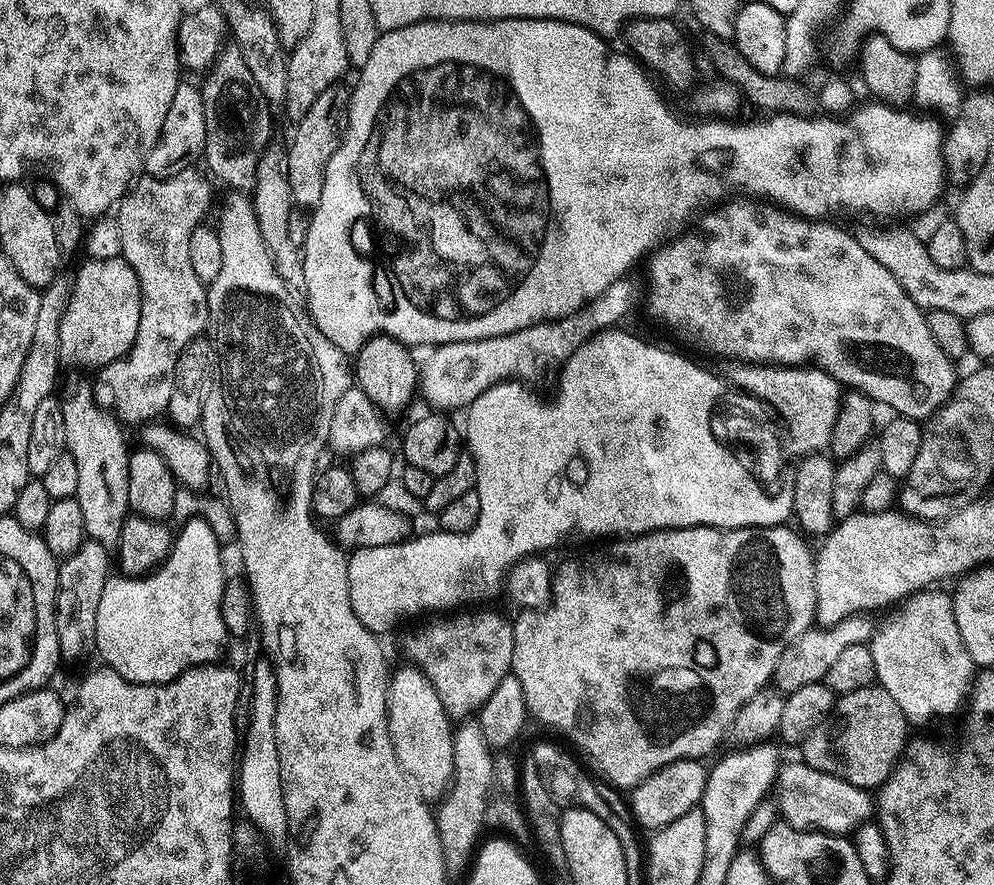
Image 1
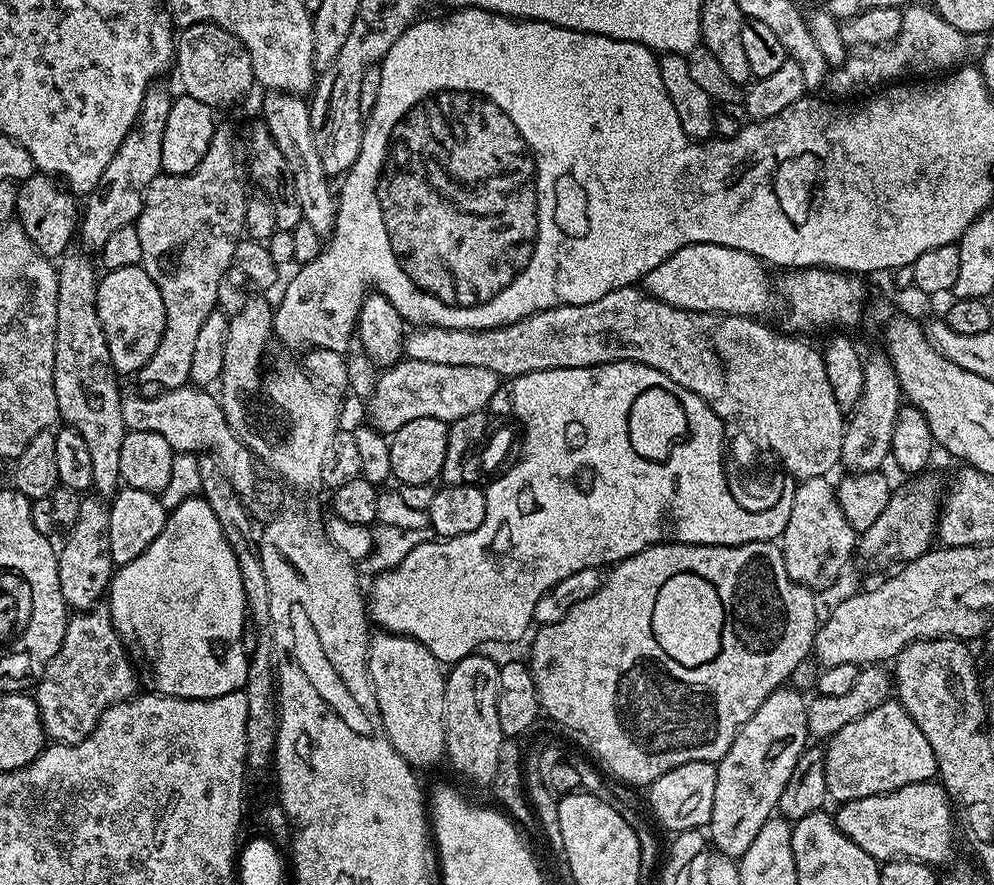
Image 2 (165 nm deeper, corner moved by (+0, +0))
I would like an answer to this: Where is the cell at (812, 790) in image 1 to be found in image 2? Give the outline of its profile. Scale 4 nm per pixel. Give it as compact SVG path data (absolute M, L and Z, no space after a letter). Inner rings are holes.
M939 783L902 786L881 796L843 801L837 808L834 819L838 830L878 862L903 858L937 866L946 863L952 852L954 808Z

